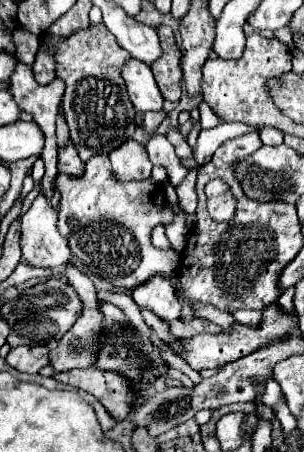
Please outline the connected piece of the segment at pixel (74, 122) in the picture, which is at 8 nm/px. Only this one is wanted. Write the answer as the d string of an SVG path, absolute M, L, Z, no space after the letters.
M105 24L91 26L87 32L75 32L75 36L65 40L45 38L45 42L57 42L57 76L67 84L61 108L81 160L87 162L95 154L109 154L127 142L135 132L131 126L133 110L127 106L127 88L121 78L121 68L131 58L129 52L117 44Z

